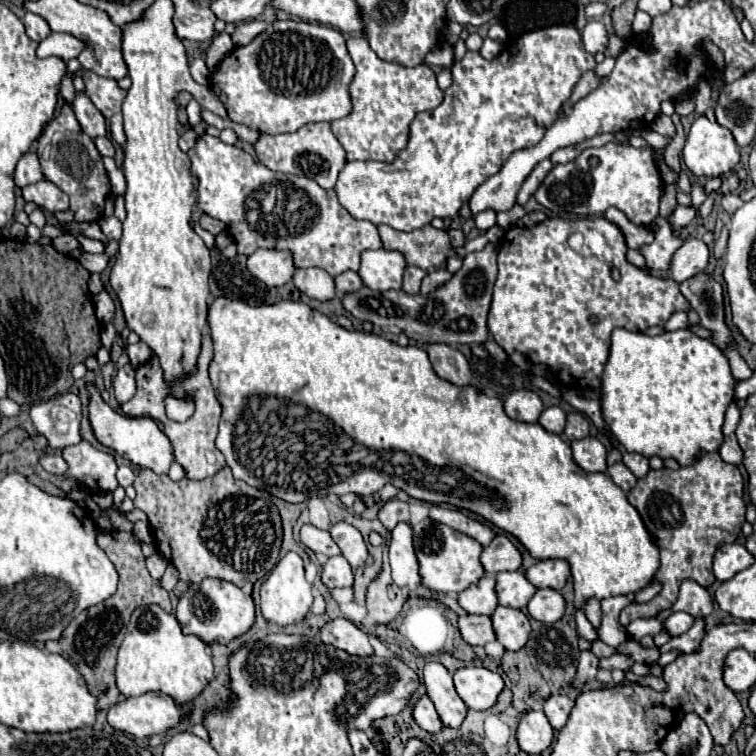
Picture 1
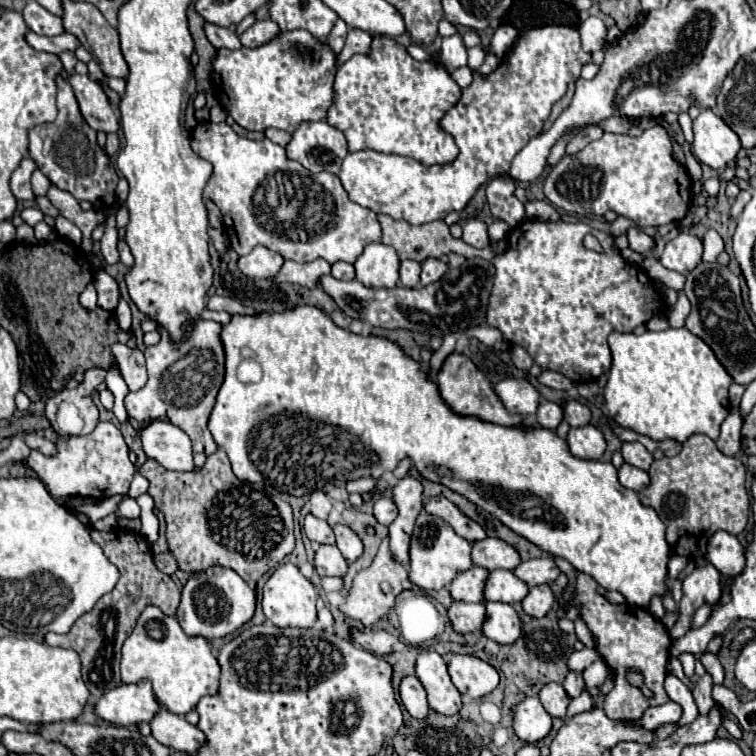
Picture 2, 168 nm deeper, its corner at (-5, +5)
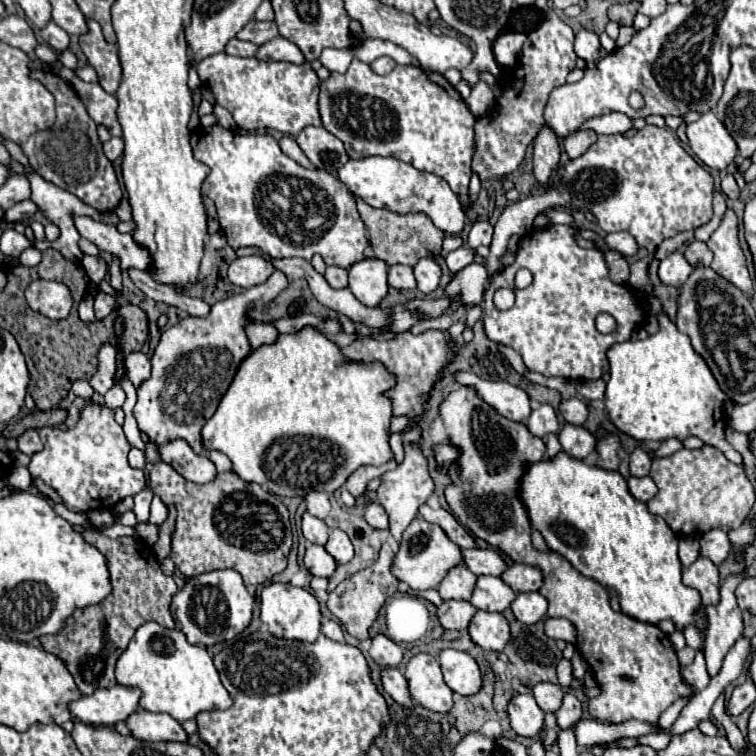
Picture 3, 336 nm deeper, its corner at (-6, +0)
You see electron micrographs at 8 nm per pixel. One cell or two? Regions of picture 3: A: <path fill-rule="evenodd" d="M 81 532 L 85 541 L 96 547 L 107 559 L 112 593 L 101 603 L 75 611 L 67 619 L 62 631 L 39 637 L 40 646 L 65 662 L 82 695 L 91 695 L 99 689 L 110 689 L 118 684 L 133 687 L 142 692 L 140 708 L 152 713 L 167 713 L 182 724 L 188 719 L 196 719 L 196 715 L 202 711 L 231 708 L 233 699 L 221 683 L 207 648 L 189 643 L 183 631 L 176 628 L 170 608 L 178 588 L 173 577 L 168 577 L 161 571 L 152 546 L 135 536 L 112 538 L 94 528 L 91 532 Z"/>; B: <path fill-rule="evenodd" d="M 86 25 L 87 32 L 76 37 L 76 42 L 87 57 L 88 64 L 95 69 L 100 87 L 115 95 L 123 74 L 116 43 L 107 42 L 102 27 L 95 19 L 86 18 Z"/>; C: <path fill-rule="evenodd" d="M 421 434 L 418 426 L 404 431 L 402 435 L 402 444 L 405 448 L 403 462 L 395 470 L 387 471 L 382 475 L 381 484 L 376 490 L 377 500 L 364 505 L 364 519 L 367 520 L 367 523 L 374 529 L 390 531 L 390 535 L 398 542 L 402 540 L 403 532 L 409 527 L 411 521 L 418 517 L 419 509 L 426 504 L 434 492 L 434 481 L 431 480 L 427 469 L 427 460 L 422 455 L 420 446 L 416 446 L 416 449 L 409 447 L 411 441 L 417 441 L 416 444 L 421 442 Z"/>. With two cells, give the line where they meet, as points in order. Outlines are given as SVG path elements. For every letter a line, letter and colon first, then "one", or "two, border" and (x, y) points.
A: two, border (175, 628), (152, 620), (143, 622), (116, 660), (114, 676), (118, 683)
B: one
C: two, border (377, 499), (377, 502), (387, 515), (388, 529)

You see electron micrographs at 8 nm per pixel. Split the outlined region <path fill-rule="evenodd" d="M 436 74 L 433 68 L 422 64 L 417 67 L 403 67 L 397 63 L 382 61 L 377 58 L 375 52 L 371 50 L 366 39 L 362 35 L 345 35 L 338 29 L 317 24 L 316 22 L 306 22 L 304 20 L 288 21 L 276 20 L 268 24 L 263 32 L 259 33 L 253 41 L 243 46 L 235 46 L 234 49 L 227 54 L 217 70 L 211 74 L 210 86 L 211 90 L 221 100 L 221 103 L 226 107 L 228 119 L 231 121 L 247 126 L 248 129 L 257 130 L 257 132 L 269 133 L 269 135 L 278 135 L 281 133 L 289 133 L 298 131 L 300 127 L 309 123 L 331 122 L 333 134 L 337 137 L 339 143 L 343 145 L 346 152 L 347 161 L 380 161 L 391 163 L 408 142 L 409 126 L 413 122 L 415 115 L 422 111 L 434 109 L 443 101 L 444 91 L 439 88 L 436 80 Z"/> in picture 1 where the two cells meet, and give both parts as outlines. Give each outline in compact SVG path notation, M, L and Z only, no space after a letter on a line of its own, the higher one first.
M276 20L253 41L235 46L211 74L211 90L226 107L228 119L257 132L278 135L298 131L309 123L333 122L347 117L353 109L349 85L356 67L349 56L347 35L338 29L304 20Z
M349 35L346 45L356 67L353 82L349 85L353 109L347 117L331 122L333 134L343 145L348 162L375 160L391 163L406 146L409 126L415 115L440 105L444 91L437 84L437 73L425 64L403 67L382 61L362 35Z

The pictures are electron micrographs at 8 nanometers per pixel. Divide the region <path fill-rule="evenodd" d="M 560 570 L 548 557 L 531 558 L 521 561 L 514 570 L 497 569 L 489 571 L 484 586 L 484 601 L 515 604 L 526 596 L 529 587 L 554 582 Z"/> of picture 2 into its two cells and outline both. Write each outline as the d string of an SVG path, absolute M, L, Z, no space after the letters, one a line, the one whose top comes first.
M548 554L541 558L521 561L511 572L529 587L542 584L550 585L561 573L556 563L548 557Z
M505 569L489 571L484 586L484 601L515 604L526 596L529 586L515 577L513 572Z

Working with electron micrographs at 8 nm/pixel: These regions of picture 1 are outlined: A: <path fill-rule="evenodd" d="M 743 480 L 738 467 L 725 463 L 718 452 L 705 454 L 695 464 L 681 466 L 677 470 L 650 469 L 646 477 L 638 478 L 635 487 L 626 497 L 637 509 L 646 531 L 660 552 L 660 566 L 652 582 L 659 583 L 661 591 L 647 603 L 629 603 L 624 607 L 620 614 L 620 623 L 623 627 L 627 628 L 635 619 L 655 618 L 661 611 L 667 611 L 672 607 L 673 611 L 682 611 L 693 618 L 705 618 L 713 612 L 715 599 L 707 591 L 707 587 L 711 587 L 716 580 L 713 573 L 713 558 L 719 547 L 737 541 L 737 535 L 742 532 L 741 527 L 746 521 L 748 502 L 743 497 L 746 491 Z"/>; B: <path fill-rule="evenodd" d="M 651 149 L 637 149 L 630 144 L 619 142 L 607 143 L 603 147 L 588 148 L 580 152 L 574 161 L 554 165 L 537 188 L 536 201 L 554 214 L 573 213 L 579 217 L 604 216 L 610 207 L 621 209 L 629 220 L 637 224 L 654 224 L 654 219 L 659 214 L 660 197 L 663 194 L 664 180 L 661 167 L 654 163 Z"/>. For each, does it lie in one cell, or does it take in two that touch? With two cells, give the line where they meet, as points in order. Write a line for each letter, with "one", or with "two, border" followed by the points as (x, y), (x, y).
A: two, border (706, 588), (699, 581), (686, 579), (678, 588), (673, 606)
B: one

